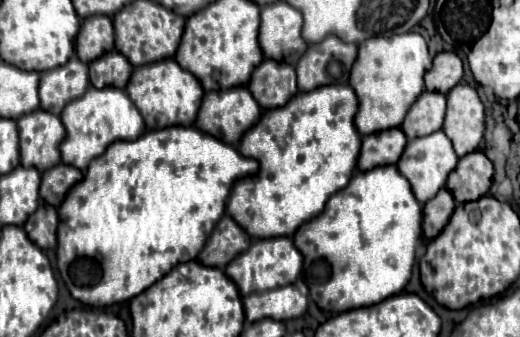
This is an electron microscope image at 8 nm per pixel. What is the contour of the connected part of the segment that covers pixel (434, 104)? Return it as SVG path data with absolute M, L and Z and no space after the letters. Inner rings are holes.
M426 90L420 94L416 104L412 104L400 128L408 136L408 140L428 136L442 128L444 112L446 112L446 96Z

